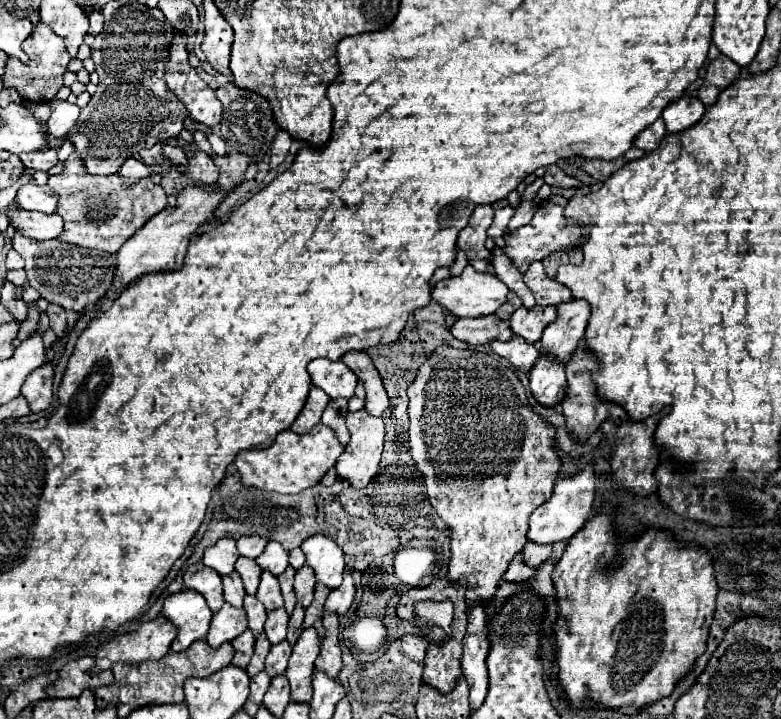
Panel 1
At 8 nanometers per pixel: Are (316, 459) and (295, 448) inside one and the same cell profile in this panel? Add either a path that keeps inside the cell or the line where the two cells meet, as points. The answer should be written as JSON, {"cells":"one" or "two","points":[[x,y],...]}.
{"cells":"one","points":[[304,457]]}

